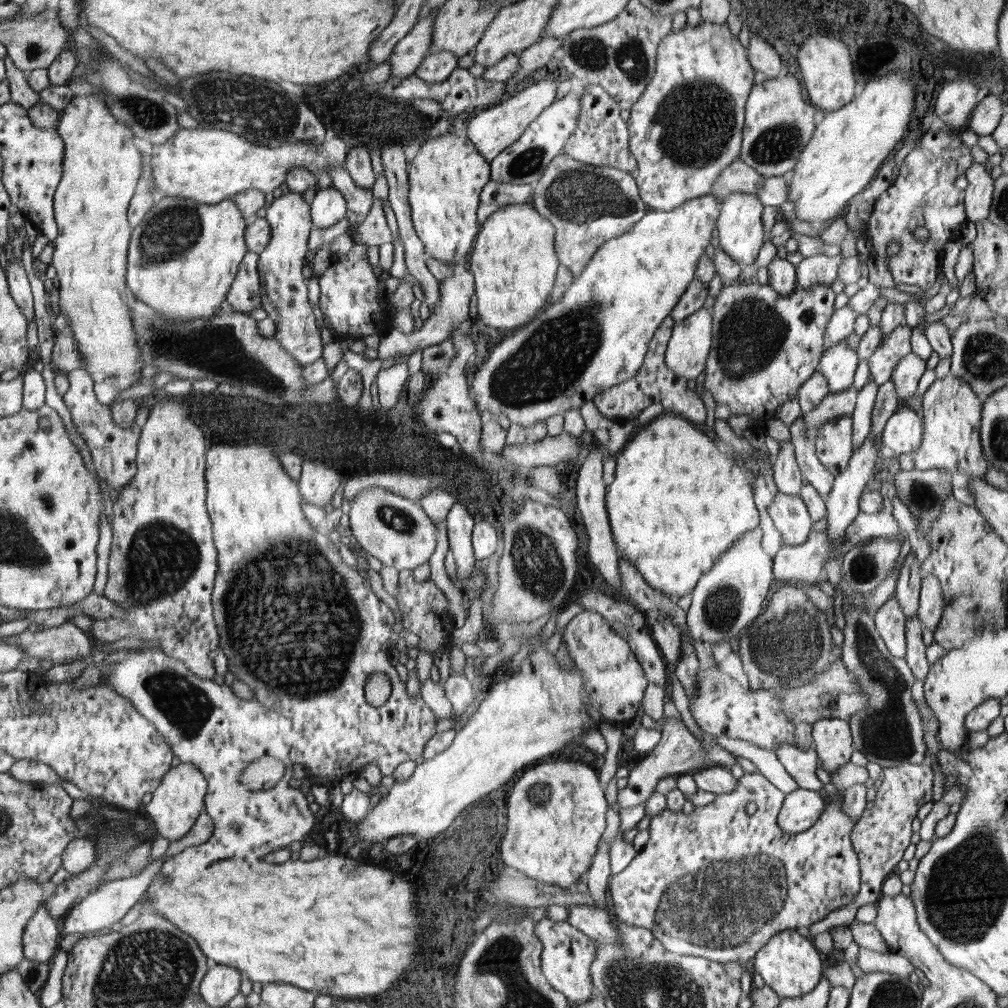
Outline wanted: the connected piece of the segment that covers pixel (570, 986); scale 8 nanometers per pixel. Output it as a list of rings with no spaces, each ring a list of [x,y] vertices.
[[[545,917],[534,924],[536,936],[543,943],[543,975],[554,988],[568,997],[573,1006],[589,1001],[594,990],[591,982],[591,964],[595,960],[598,943],[568,922],[554,922]]]

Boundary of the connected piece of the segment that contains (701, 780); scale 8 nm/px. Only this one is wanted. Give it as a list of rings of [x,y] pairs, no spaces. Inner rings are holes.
[[[707,766],[695,770],[691,775],[699,791],[712,792],[716,796],[734,793],[738,787],[738,780],[725,766]]]

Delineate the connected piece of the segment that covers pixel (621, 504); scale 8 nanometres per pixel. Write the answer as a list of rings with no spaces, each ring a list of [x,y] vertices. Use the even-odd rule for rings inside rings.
[[[659,416],[648,422],[647,426],[640,430],[632,441],[629,441],[620,454],[615,456],[617,462],[614,480],[609,484],[607,496],[607,508],[609,512],[609,521],[613,535],[615,536],[615,545],[618,548],[618,554],[623,559],[632,561],[648,581],[648,586],[652,590],[656,590],[666,595],[677,595],[679,598],[686,596],[695,591],[701,577],[712,567],[715,566],[717,560],[721,558],[739,540],[743,538],[749,530],[755,530],[760,524],[760,516],[758,510],[754,506],[754,490],[752,484],[748,484],[746,474],[742,472],[742,466],[728,454],[720,452],[716,442],[708,436],[704,436],[702,432],[698,432],[690,422],[686,422],[683,417],[667,417]]]

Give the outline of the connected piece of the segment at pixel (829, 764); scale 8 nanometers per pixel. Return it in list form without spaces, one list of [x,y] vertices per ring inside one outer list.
[[[822,719],[812,724],[814,748],[818,751],[819,766],[830,776],[835,770],[851,760],[855,751],[848,721],[842,719]]]

